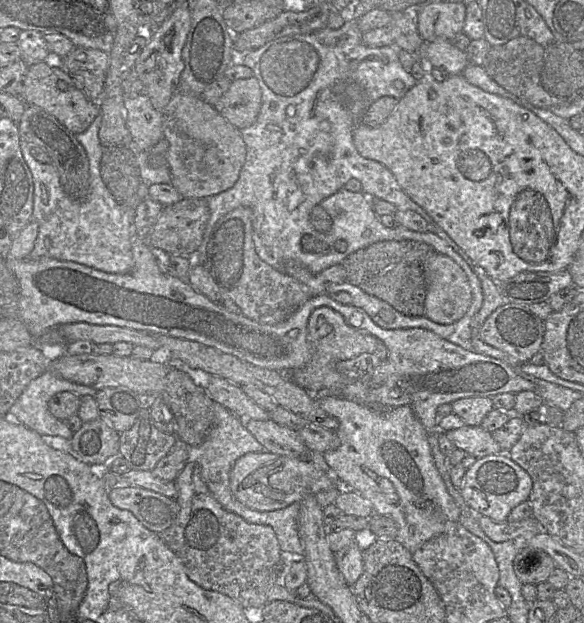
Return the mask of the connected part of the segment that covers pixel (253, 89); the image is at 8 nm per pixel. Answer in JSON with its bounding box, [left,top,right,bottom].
[214,77,262,130]

